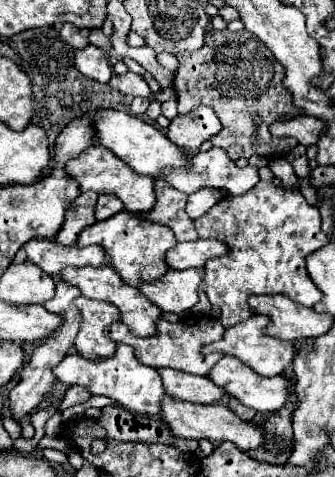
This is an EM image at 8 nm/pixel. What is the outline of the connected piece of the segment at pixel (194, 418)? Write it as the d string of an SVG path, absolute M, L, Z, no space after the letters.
M164 395L160 407L162 407L160 409L160 419L168 425L168 429L174 437L208 439L212 443L232 441L242 451L254 449L254 447L258 447L258 443L262 443L262 431L258 431L256 425L238 419L238 415L234 415L234 411L230 411L226 405L196 405L196 403L178 401L178 399L172 399L172 397Z

